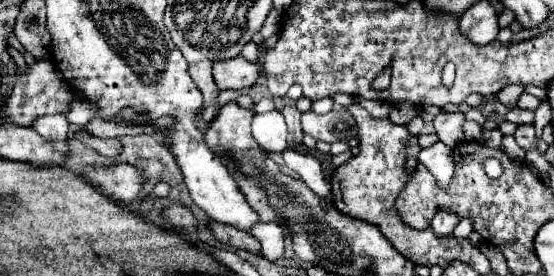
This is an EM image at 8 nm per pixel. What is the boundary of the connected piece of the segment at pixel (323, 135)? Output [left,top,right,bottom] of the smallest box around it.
[301,111,357,143]

